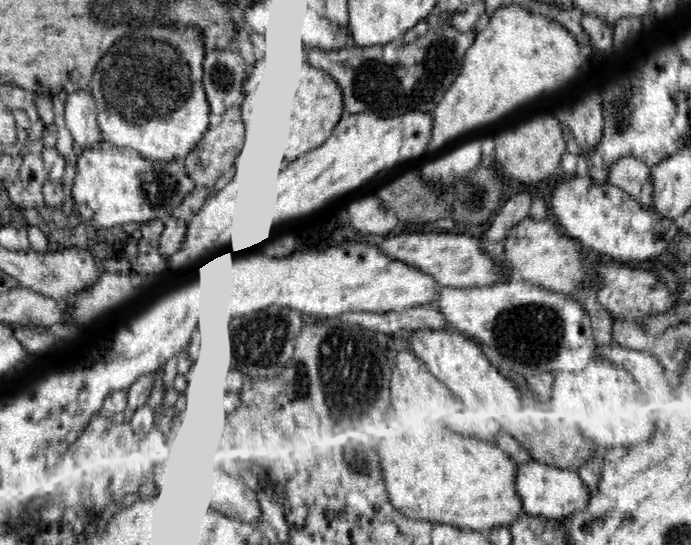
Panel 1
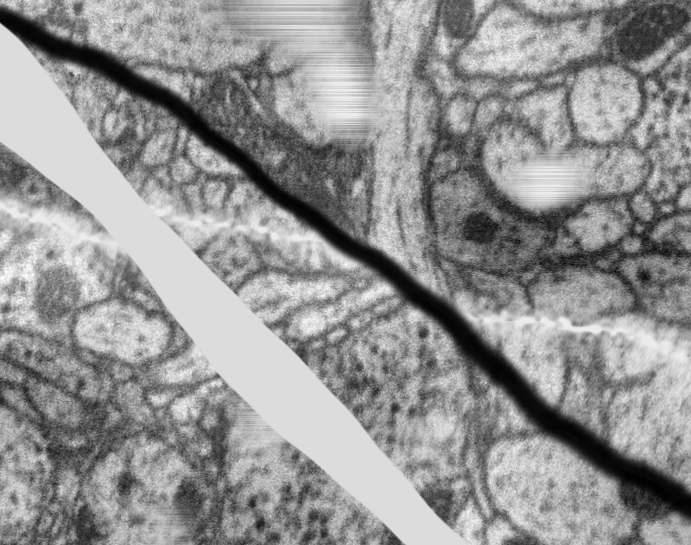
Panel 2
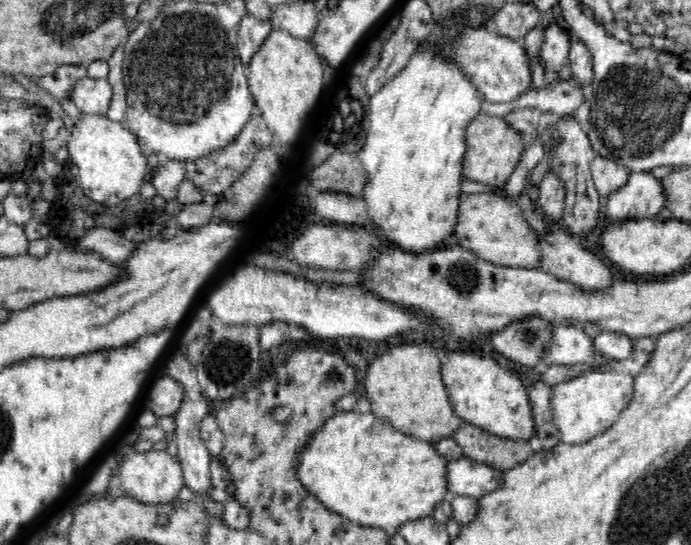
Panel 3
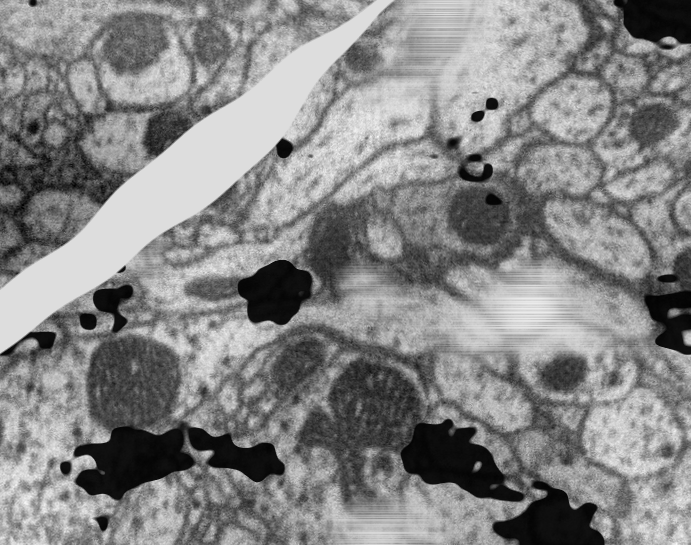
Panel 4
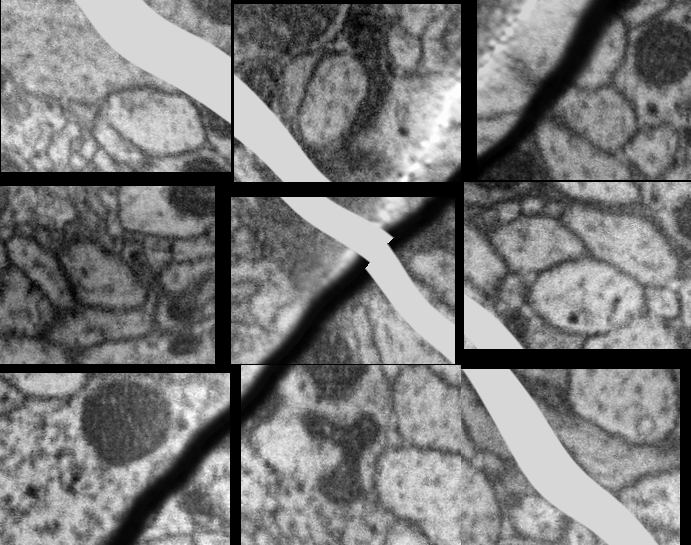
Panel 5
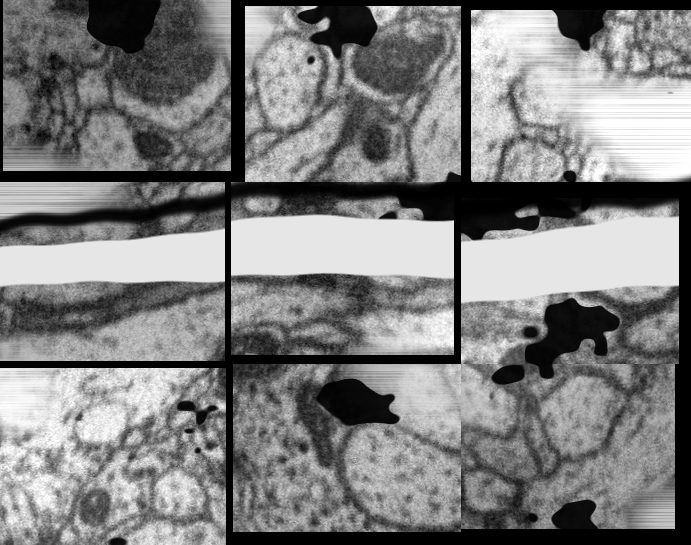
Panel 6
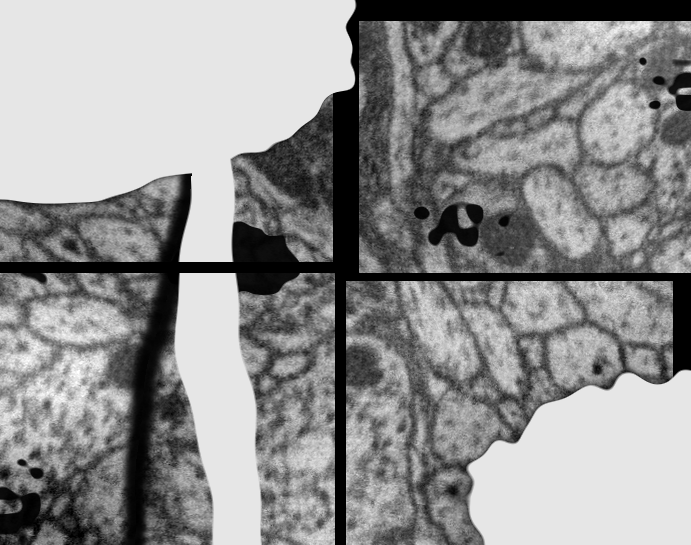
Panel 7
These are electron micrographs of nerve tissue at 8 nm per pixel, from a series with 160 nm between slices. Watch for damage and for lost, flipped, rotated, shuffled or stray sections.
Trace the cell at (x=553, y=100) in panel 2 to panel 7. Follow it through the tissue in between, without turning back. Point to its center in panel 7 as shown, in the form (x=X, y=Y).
(x=553, y=146)

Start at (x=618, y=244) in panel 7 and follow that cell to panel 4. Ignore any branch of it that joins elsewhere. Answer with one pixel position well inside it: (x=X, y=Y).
(x=654, y=177)

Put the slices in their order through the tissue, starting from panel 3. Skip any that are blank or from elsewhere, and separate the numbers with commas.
3, 6, 1, 4, 5, 7, 2

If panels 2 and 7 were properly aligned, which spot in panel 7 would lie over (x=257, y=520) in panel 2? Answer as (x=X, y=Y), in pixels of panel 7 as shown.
(x=202, y=514)

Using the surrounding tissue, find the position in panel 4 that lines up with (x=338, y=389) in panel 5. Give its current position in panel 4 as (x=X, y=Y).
(x=376, y=427)

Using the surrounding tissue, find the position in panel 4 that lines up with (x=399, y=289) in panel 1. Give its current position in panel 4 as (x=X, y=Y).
(x=428, y=328)

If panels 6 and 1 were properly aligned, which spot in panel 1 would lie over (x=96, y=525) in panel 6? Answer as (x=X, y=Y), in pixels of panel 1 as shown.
(x=79, y=487)

